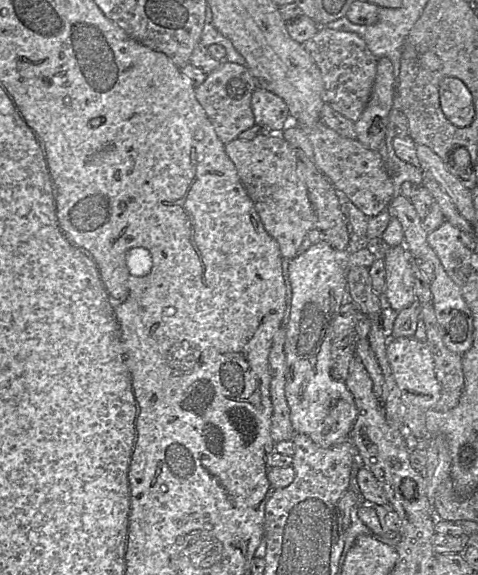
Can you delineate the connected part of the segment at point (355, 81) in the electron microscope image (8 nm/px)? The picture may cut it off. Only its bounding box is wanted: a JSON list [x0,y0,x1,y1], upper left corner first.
[302,26,378,121]

